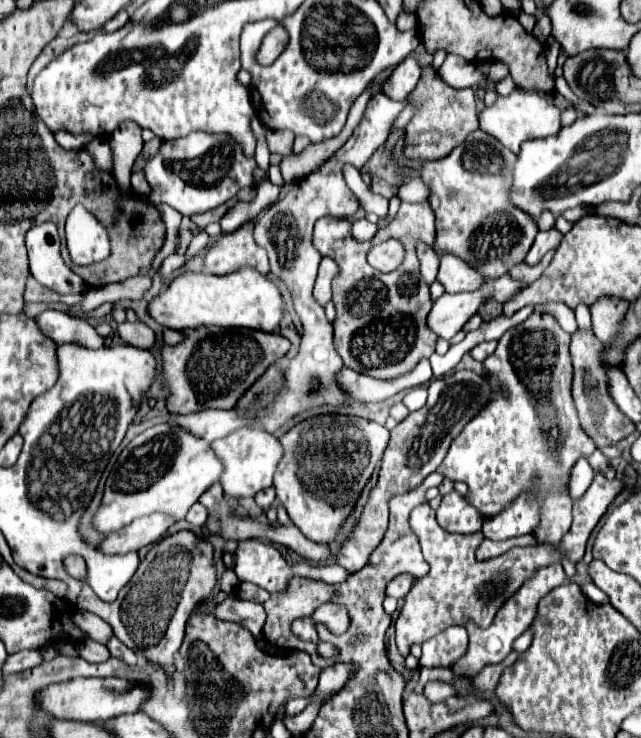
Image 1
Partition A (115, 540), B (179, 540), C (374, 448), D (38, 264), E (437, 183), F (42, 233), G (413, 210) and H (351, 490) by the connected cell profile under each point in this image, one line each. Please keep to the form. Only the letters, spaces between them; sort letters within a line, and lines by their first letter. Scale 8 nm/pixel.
A
B
C H
D F
E
G

